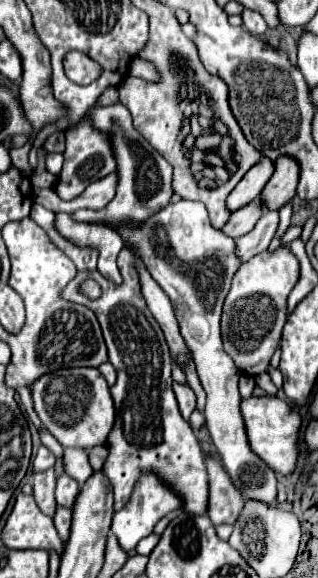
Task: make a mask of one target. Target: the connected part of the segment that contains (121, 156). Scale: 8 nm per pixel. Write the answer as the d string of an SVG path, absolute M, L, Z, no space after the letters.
M113 103L107 107L95 107L89 109L83 119L89 117L89 121L93 123L93 127L101 133L105 133L113 145L113 155L117 161L117 195L113 197L113 201L101 209L99 213L91 213L89 209L81 209L71 213L73 221L107 221L111 227L121 227L125 225L127 219L133 219L135 223L145 221L147 217L151 217L153 213L161 211L163 207L169 205L169 199L173 195L171 189L171 179L173 179L173 169L171 165L161 157L161 153L157 153L157 149L153 149L149 145L149 141L145 141L145 137L141 137L141 133L133 127L131 121L131 113L121 105L121 103Z

